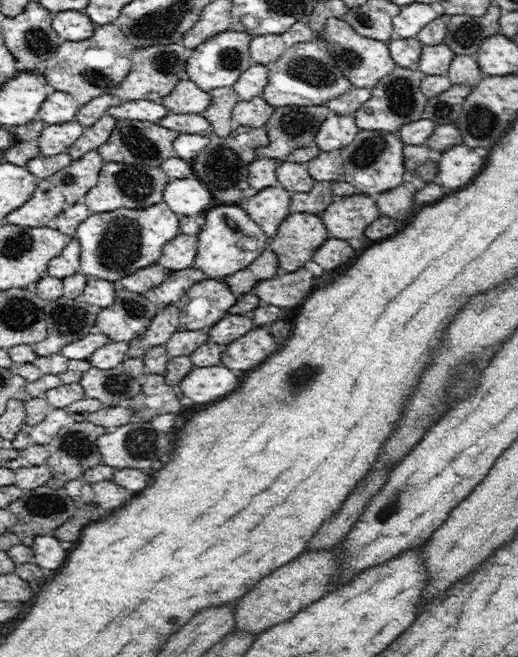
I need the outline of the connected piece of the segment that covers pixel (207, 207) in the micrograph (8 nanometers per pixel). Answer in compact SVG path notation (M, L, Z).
M170 178L163 192L163 201L177 215L183 217L205 216L219 202L198 178Z

